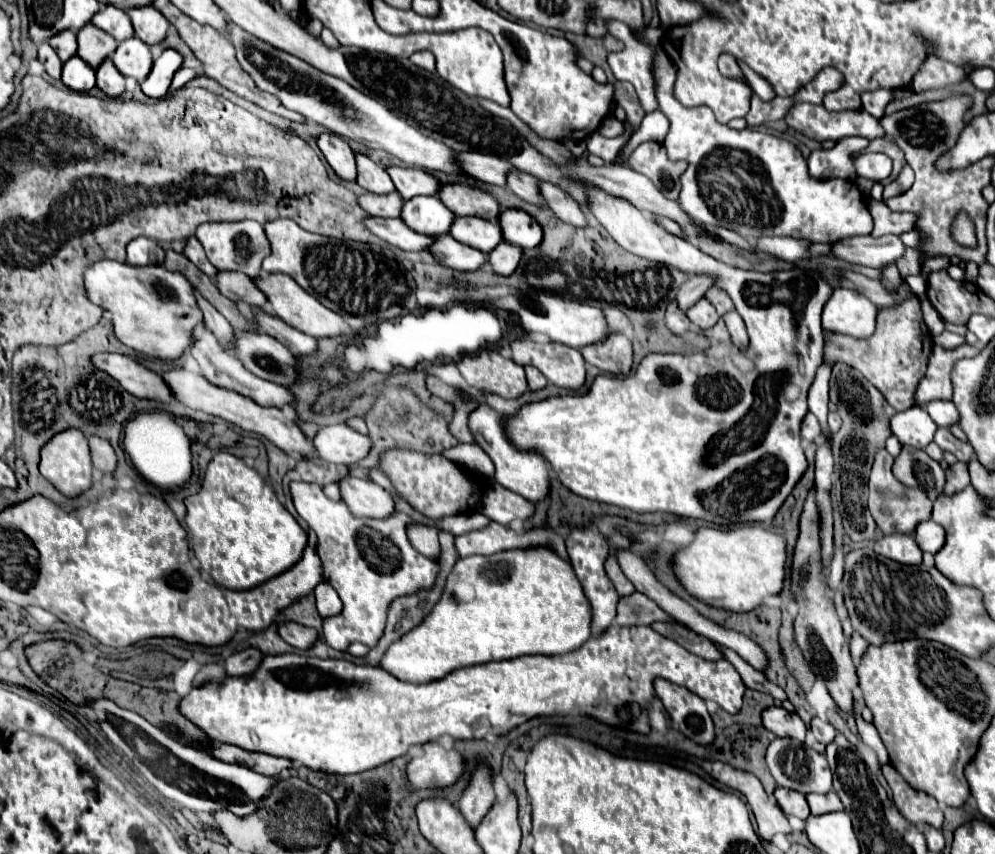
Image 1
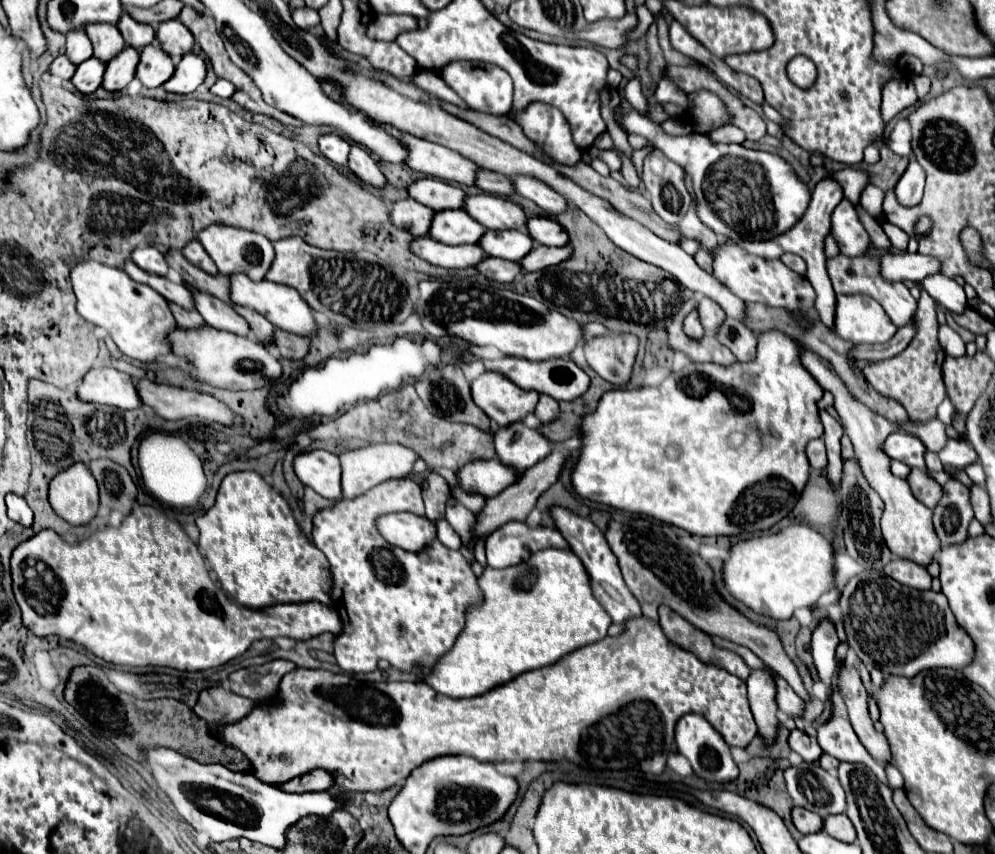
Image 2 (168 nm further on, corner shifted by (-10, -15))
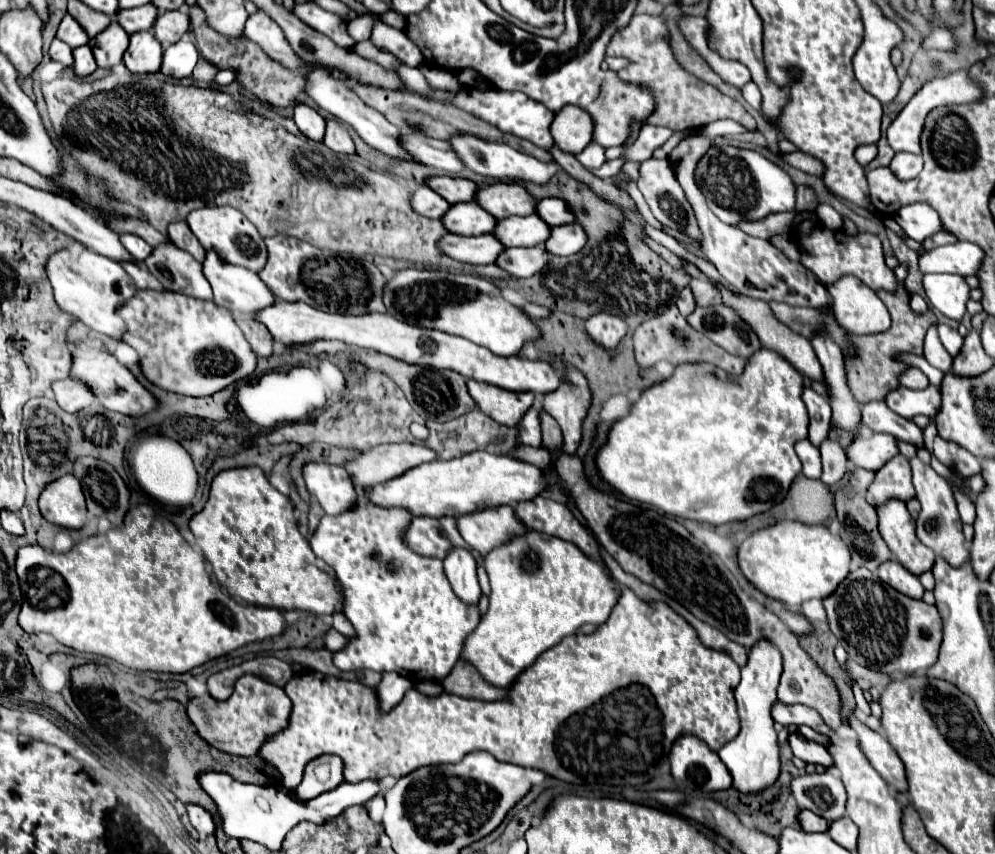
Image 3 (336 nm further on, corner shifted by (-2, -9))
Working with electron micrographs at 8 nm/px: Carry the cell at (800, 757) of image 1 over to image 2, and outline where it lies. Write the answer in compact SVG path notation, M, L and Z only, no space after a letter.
M815 762L789 766L785 770L785 784L795 806L817 812L821 818L845 812L845 792L839 780Z

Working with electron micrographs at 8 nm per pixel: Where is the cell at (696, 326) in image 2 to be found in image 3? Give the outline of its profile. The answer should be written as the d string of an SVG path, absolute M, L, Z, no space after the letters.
M683 288L681 294L679 294L679 300L677 300L677 308L683 316L689 316L693 310L695 310L695 298L691 294L689 288Z

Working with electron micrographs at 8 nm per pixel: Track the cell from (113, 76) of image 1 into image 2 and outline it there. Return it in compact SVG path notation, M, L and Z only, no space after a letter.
M125 48L119 56L115 56L105 70L103 76L103 88L109 92L119 92L123 90L135 76L135 66L139 62L139 52L135 48Z

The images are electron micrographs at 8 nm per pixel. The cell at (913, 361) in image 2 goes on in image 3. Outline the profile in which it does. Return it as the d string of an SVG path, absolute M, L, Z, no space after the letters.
M911 368L911 370L903 372L899 380L901 380L901 386L905 386L905 388L927 388L929 386L927 376L919 368Z

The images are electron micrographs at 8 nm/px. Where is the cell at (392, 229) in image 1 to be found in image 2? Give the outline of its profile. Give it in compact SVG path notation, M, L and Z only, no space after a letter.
M429 236L411 240L411 252L415 252L419 258L427 260L429 264L443 266L443 268L471 268L485 258L485 252L477 244L447 246L437 240L431 240Z

